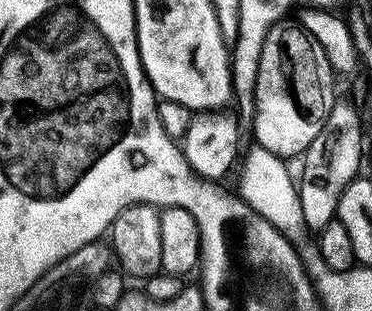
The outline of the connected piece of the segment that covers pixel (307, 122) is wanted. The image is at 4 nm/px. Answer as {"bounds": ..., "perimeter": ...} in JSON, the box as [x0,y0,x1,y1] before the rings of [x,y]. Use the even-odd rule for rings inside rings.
{"bounds":[254,21,336,157],"perimeter":[[[283,21],[273,27],[264,41],[264,49],[260,53],[260,69],[254,86],[254,134],[257,146],[268,149],[273,155],[291,157],[307,144],[310,144],[329,117],[334,95],[336,74],[330,67],[328,57],[317,40],[302,27],[293,27],[290,21]]]}

